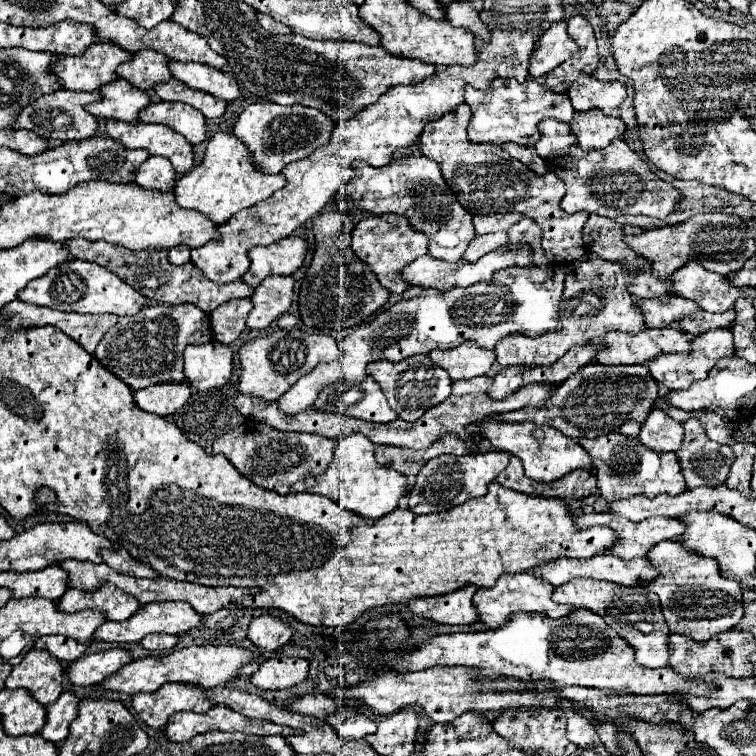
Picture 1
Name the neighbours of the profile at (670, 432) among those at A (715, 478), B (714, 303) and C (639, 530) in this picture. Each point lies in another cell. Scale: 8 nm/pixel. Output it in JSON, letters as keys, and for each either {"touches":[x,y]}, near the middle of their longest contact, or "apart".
{"A":{"touches":[683,436]},"B":"apart","C":"apart"}

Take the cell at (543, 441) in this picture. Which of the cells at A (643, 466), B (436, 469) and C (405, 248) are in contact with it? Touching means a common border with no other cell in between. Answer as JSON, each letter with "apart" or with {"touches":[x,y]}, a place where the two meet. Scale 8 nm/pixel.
{"A":{"touches":[588,452]},"B":{"touches":[502,451]},"C":"apart"}

